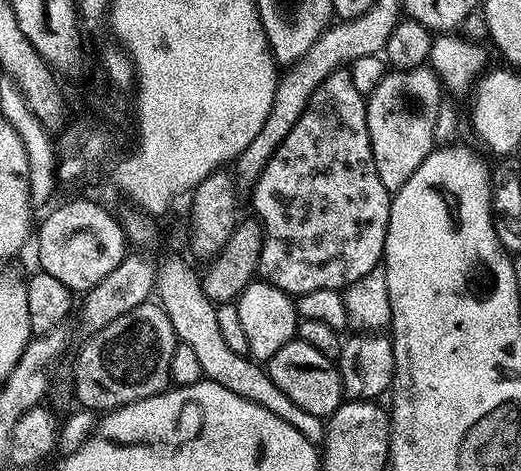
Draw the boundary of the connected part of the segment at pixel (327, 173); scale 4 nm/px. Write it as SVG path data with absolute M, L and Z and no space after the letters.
M348 69L331 72L319 85L319 89L315 89L311 101L305 106L305 112L301 114L299 121L295 121L291 133L287 133L287 137L283 137L279 149L275 149L275 153L267 161L263 173L257 178L257 184L251 189L253 207L257 210L254 211L256 218L261 220L261 225L265 228L263 253L259 257L257 275L264 282L279 288L290 297L315 293L315 289L341 291L362 279L367 273L371 273L371 269L375 269L382 262L385 253L385 234L389 224L391 193L383 185L383 181L379 181L379 173L375 169L375 157L371 153L371 137L367 129L366 102L366 96L361 95L359 89L355 89Z

